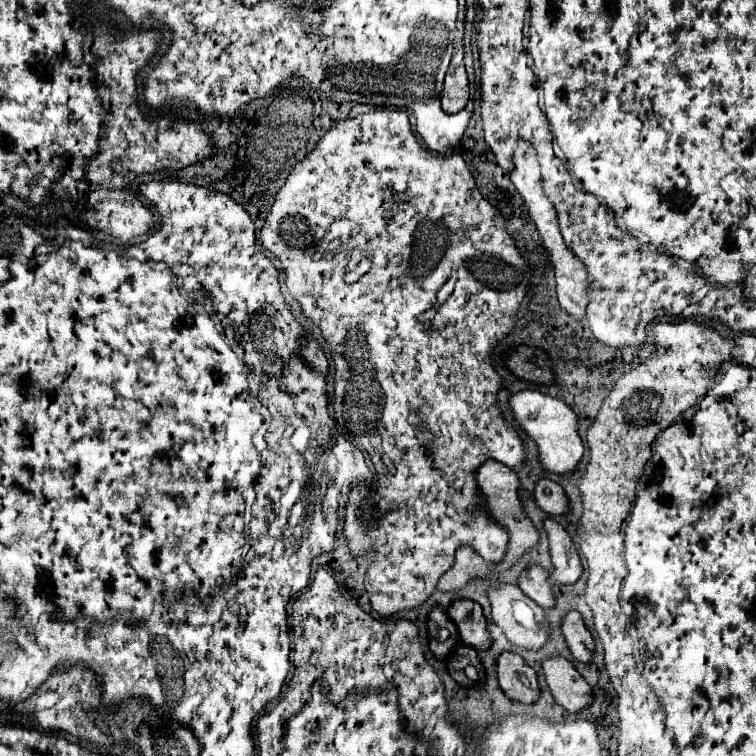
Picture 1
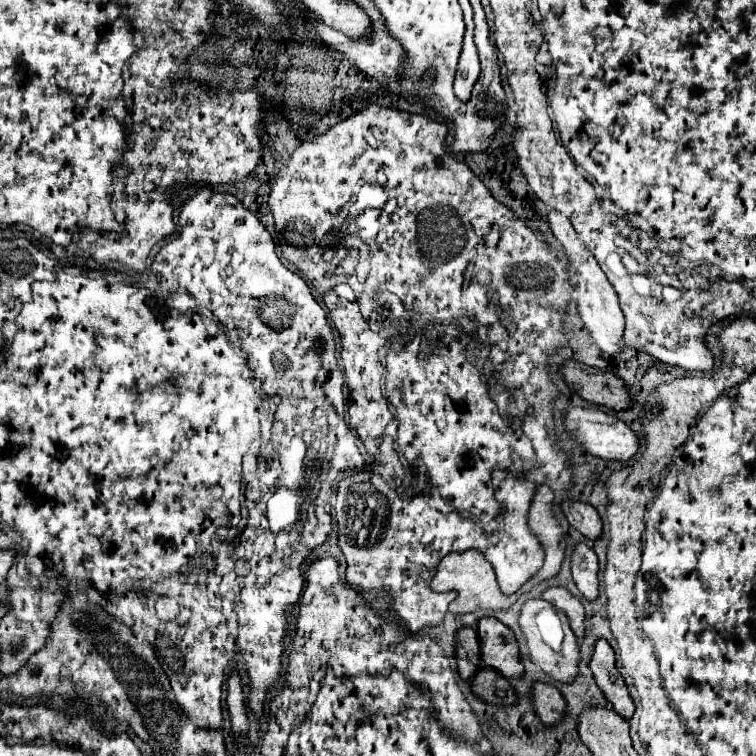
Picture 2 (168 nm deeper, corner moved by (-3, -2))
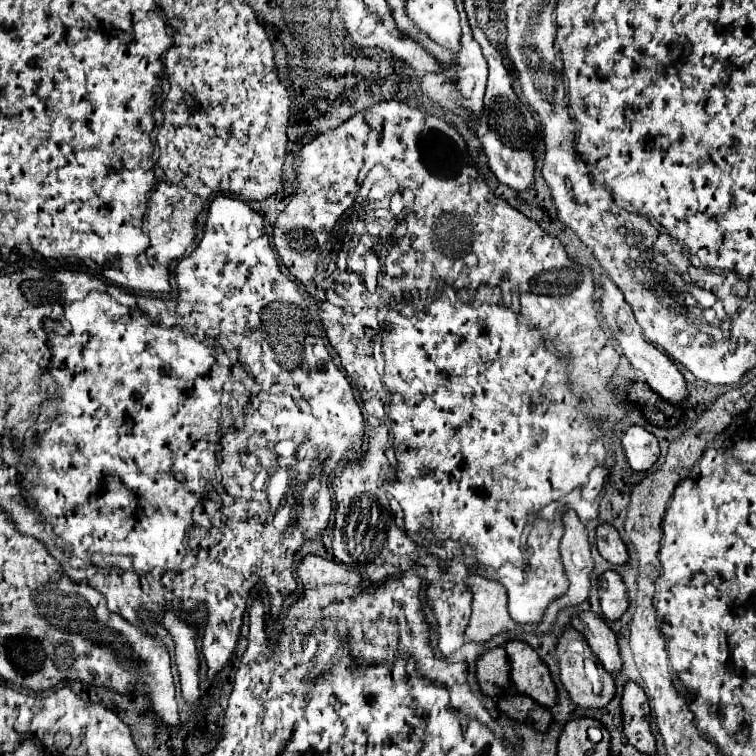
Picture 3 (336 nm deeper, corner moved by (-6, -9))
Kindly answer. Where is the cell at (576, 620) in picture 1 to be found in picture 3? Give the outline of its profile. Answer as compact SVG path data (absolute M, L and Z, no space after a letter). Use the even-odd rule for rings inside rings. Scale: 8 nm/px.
M627 682L621 692L623 730L627 740L645 754L655 754L655 738L649 726L649 702L645 692L635 684Z

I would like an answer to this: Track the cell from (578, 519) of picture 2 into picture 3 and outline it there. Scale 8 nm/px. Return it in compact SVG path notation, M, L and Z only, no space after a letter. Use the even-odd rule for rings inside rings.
M599 524L595 530L597 550L611 564L627 562L627 548L619 538L619 532L611 524Z

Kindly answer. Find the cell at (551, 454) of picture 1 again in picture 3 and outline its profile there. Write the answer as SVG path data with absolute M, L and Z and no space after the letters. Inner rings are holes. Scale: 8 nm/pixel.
M629 426L621 434L621 446L633 470L649 470L659 458L657 438L641 426Z

